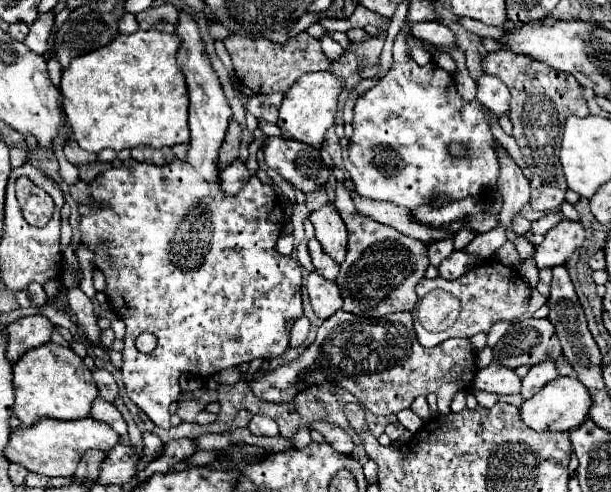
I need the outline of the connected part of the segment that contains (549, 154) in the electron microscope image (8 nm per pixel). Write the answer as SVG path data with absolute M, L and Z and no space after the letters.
M495 51L483 57L483 71L497 75L511 91L511 121L513 137L531 169L531 207L543 213L559 211L565 201L565 177L559 163L559 145L565 119L569 115L587 117L587 101L581 93L581 85L569 73L555 71L543 61L513 51Z

